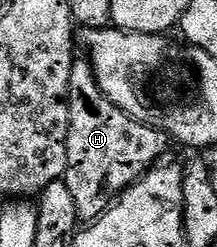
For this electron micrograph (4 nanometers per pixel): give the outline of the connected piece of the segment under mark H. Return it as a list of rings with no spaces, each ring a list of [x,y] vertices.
[[[87,62],[72,64],[68,86],[68,136],[66,137],[66,173],[62,182],[74,196],[81,220],[100,218],[119,199],[127,187],[143,179],[146,172],[161,162],[170,140],[164,132],[147,123],[134,121],[110,97],[102,93]]]

